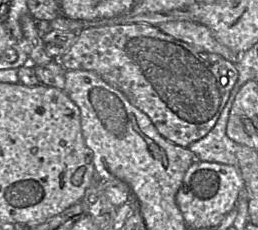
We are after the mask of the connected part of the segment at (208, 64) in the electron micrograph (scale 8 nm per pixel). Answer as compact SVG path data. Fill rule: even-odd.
M130 23L106 24L80 31L70 49L58 61L66 70L89 70L121 91L129 102L145 113L168 141L188 147L206 136L218 121L230 92L238 80L236 63L222 56L197 50L160 31L159 27Z

